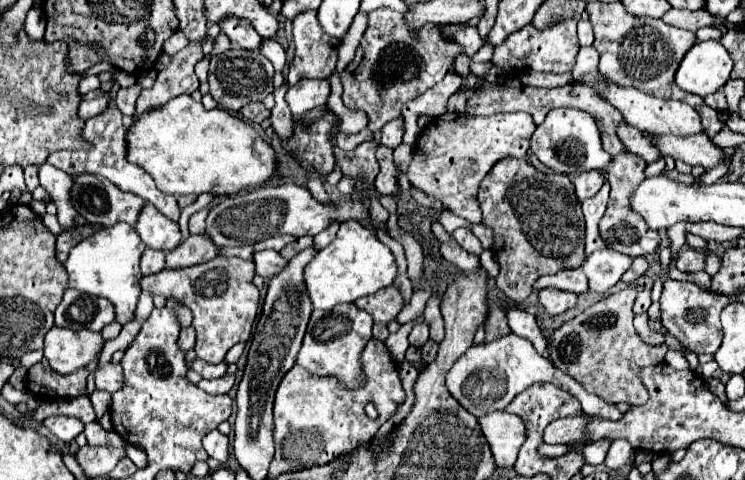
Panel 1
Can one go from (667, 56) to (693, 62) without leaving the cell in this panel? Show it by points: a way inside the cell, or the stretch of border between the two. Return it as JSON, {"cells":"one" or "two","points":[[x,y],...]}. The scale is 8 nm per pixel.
{"cells":"two","points":[[697,42],[686,53],[686,56],[679,64],[675,74],[675,82],[677,88],[682,89],[682,91],[704,98]]}

